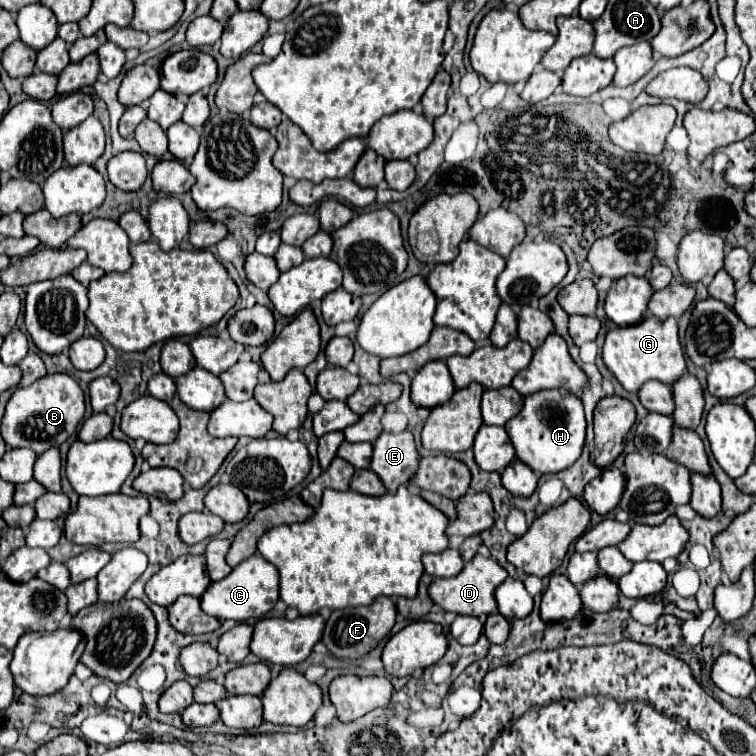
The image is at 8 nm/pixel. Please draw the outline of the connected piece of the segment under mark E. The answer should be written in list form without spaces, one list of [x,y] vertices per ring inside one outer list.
[[[406,429],[402,433],[380,433],[374,441],[374,455],[370,467],[382,479],[384,487],[394,493],[402,483],[408,483],[418,469],[418,451],[414,435]]]

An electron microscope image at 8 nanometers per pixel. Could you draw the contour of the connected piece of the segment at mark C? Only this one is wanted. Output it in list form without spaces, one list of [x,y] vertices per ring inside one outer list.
[[[258,553],[254,557],[248,557],[240,565],[236,565],[228,577],[210,583],[208,591],[200,597],[200,605],[204,613],[220,621],[234,619],[240,623],[250,617],[260,619],[262,615],[274,609],[276,601],[278,601],[278,571]]]

